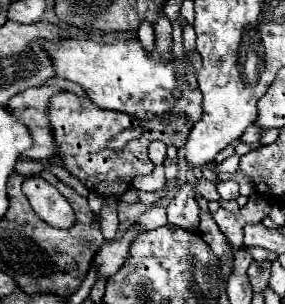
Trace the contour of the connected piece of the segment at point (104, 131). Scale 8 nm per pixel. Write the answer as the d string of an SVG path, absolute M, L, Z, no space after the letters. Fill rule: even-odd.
M60 92L50 98L48 104L48 118L54 134L54 142L58 146L58 158L62 160L62 166L70 172L72 178L80 180L88 190L110 198L110 196L122 196L128 188L132 188L134 178L150 174L154 170L152 160L148 158L148 144L152 140L162 140L164 144L182 146L188 138L190 126L184 122L184 118L174 116L172 122L156 122L150 120L148 124L138 124L134 116L126 116L122 112L114 110L102 110L92 104L90 98L80 98L72 92ZM132 126L144 126L144 134L138 140L132 140L124 146L122 152L110 152L106 148L106 142L112 140L116 134L120 134L126 128Z

